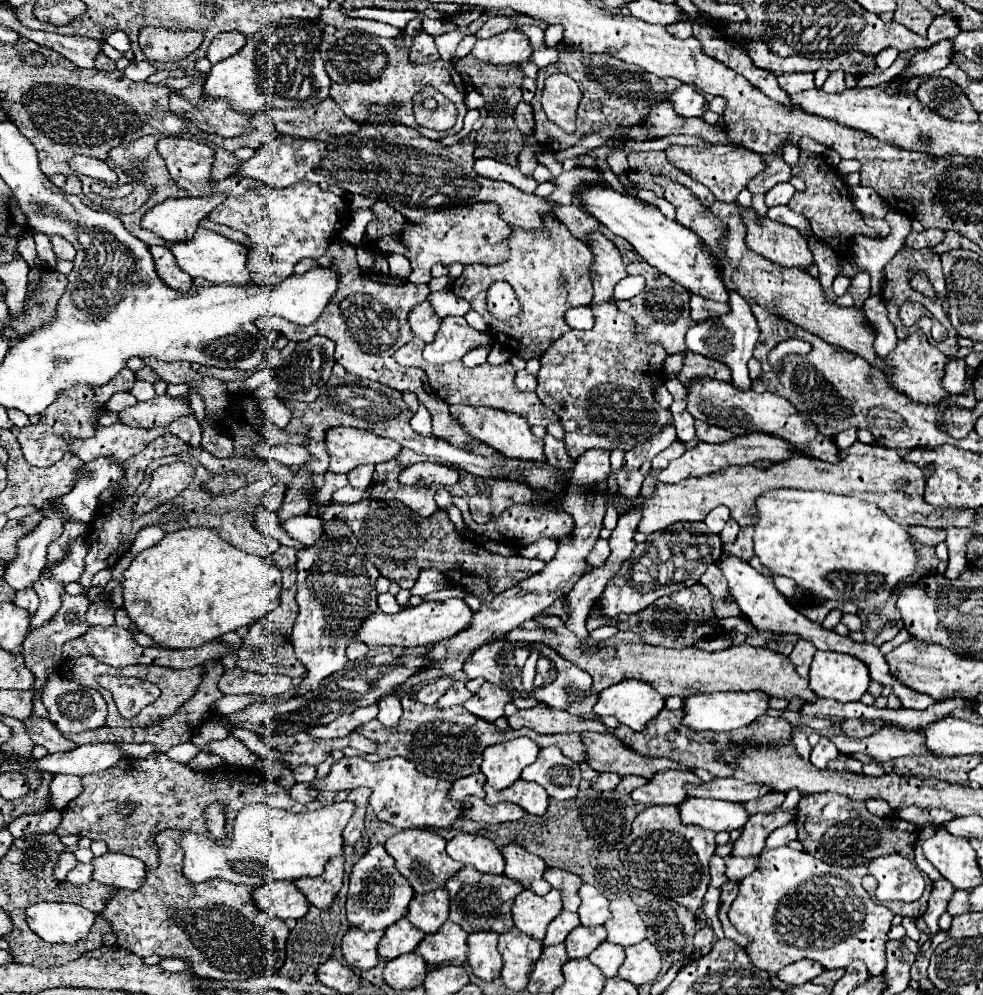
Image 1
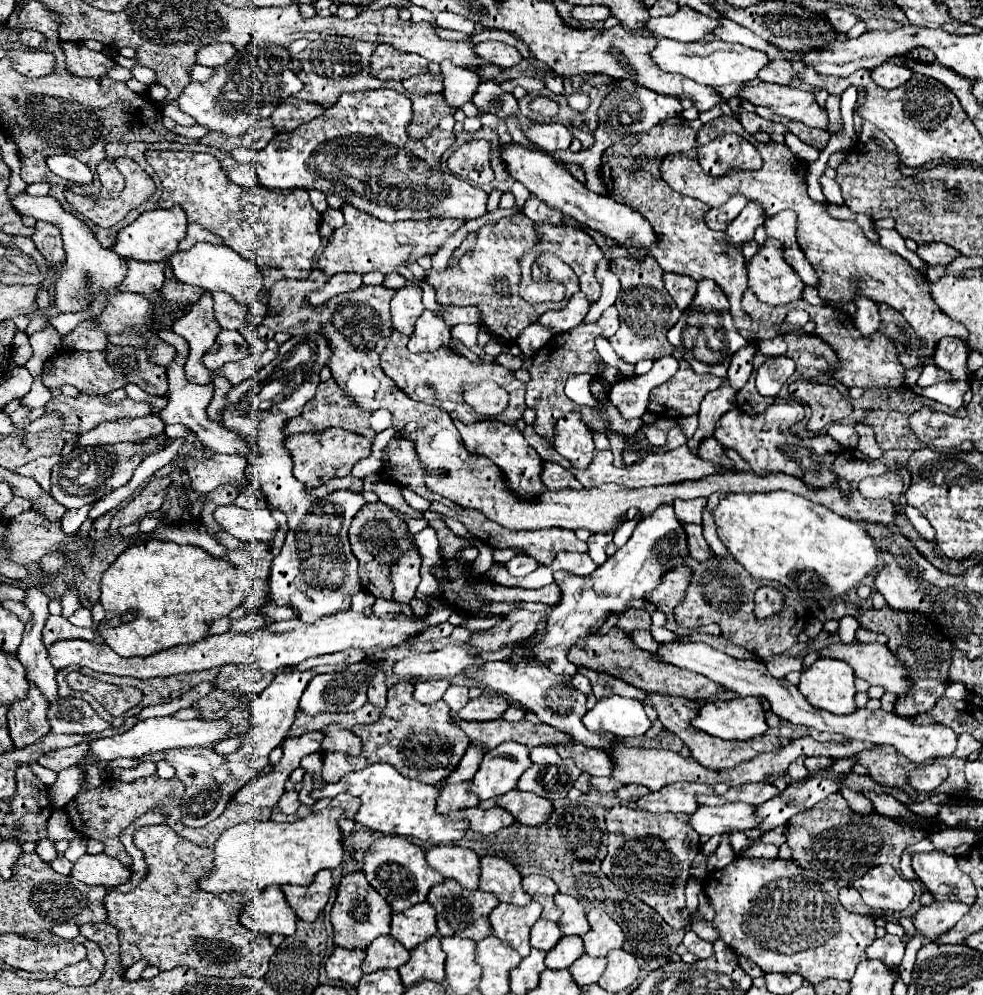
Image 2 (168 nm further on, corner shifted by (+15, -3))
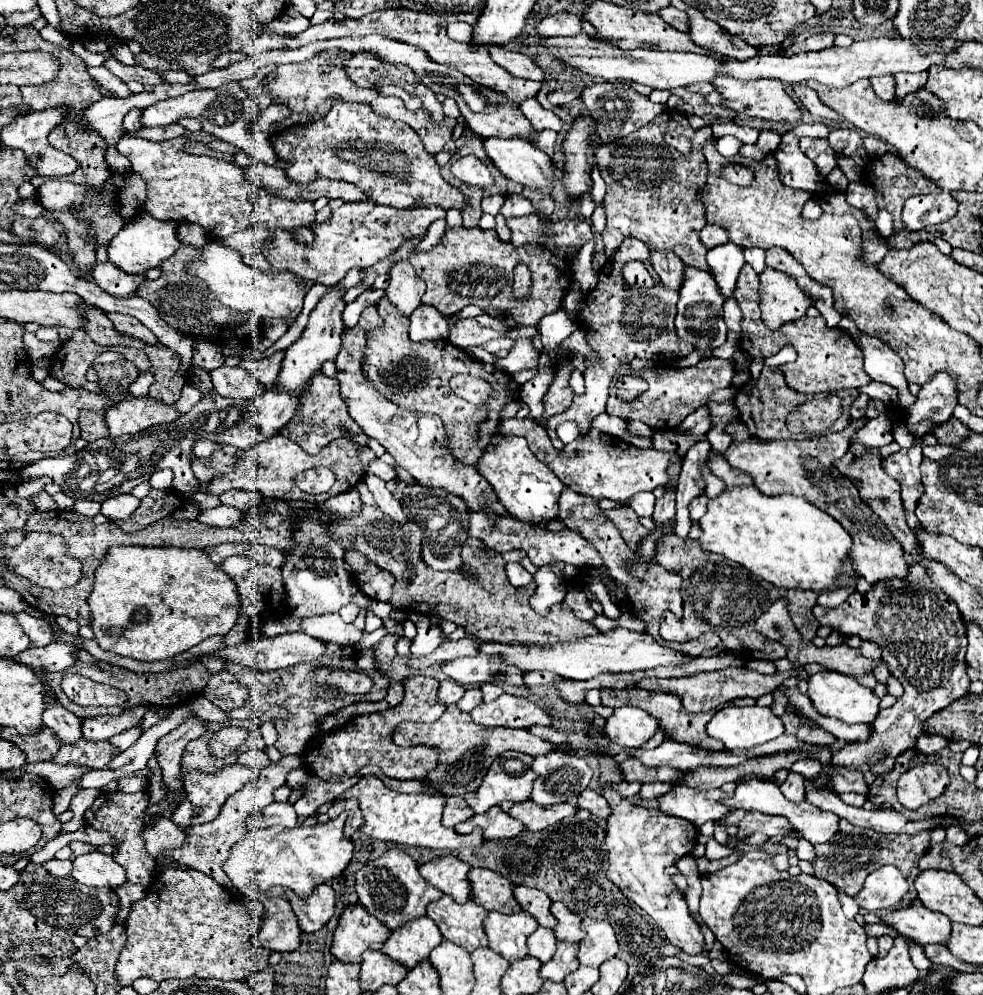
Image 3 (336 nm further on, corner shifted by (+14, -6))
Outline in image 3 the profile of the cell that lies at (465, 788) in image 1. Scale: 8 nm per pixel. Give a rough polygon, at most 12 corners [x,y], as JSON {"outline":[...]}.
{"outline":[[448,797],[442,823],[454,827],[470,819],[474,811],[466,797]]}

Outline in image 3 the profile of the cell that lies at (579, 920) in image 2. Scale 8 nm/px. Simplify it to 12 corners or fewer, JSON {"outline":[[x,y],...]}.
{"outline":[[562,901],[552,903],[558,941],[582,941],[580,917]]}

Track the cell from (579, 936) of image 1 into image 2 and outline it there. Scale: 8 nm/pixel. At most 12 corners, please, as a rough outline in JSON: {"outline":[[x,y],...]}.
{"outline":[[563,936],[547,952],[549,970],[565,970],[583,954],[579,936]]}

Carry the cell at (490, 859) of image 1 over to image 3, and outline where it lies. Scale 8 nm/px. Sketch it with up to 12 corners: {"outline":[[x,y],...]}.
{"outline":[[454,855],[420,865],[422,877],[458,903],[470,901],[470,865]]}

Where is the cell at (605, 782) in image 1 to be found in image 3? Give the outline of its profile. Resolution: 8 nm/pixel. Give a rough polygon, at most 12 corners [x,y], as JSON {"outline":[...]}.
{"outline":[[638,783],[609,784],[622,797],[638,795]]}

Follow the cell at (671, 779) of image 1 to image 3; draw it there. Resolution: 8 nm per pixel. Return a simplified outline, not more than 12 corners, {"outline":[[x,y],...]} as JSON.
{"outline":[[672,787],[658,809],[696,827],[726,815],[722,789]]}

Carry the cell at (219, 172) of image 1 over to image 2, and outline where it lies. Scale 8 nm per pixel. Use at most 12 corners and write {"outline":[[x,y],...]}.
{"outline":[[203,144],[193,152],[211,152],[221,160],[229,180],[245,188],[263,186],[253,164],[239,164],[229,152]]}

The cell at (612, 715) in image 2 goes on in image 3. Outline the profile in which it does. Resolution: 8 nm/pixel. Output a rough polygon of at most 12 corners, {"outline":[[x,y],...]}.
{"outline":[[618,707],[604,735],[622,747],[642,747],[658,721],[638,707]]}

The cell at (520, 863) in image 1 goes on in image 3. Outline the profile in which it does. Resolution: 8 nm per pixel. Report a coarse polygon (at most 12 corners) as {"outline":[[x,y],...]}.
{"outline":[[490,869],[468,873],[474,903],[518,913],[514,885]]}

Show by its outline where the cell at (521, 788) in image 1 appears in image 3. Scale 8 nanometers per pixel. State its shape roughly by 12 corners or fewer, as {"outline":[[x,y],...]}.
{"outline":[[500,803],[502,811],[542,831],[576,813],[570,803]]}

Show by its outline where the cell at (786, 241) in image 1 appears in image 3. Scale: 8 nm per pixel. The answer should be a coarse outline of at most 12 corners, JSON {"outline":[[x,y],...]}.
{"outline":[[760,273],[762,321],[778,329],[800,319],[812,299],[790,275]]}

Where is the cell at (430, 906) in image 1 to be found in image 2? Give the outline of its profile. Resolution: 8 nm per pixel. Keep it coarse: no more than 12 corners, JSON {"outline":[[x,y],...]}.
{"outline":[[433,906],[393,914],[391,934],[407,950],[437,936]]}

